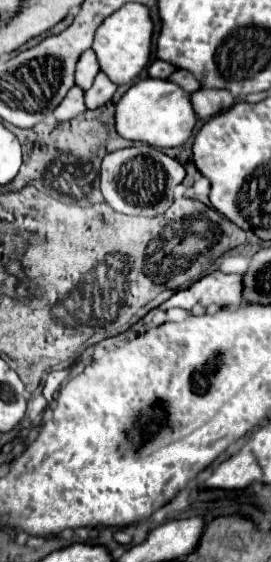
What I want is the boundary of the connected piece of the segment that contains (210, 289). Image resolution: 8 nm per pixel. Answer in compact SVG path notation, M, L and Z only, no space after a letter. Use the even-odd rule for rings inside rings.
M214 271L192 287L172 295L172 303L182 309L192 309L196 303L204 307L210 303L226 307L230 303L242 303L242 289L242 275L224 275L222 271Z

